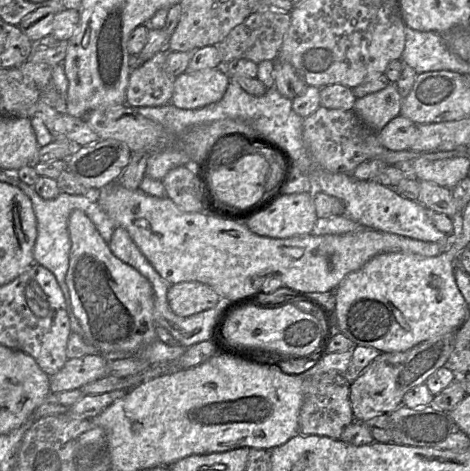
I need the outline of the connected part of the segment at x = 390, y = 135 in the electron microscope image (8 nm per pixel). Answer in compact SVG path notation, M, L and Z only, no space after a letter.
M400 114L378 132L378 137L388 150L403 151L416 140L416 130L417 124Z

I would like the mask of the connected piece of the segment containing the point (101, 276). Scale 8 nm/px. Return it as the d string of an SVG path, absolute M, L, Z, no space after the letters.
M73 210L68 217L71 241L66 284L70 294L72 311L87 338L101 352L129 351L140 348L157 339L153 317L154 294L151 283L135 268L124 263L111 252L109 245L98 233L94 224L81 210Z

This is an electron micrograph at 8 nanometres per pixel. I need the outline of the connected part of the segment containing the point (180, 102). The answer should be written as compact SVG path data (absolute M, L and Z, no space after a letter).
M220 68L185 71L174 80L170 103L181 109L196 109L218 102L224 96L230 76Z

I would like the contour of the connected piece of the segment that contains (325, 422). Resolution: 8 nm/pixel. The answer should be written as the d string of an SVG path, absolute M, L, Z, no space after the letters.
M327 372L308 377L302 386L303 402L299 415L299 432L303 435L327 436L339 439L343 429L355 419L349 401L350 383L339 372Z

